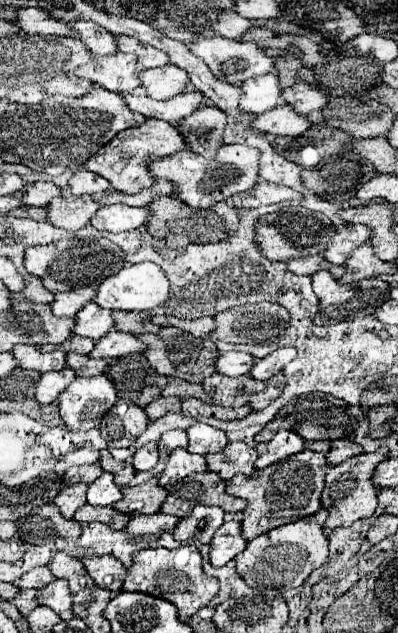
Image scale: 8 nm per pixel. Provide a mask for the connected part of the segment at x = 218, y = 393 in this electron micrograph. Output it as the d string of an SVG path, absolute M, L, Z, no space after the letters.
M215 372L203 382L203 388L213 394L213 404L219 404L225 408L239 408L247 404L247 398L263 390L263 386L267 384L251 378L249 374L239 376L239 378L229 378L229 376L221 376L219 372Z

